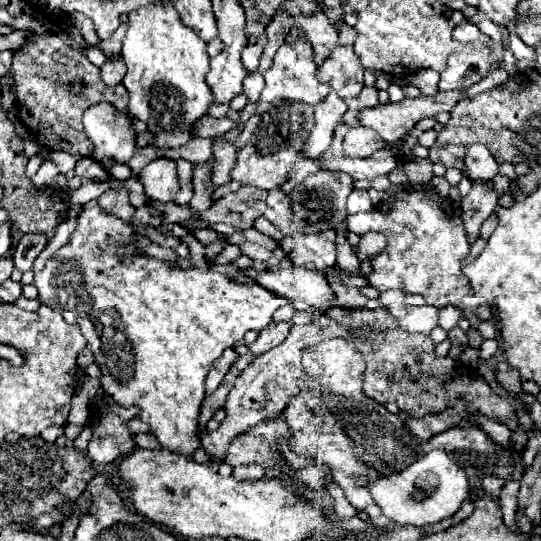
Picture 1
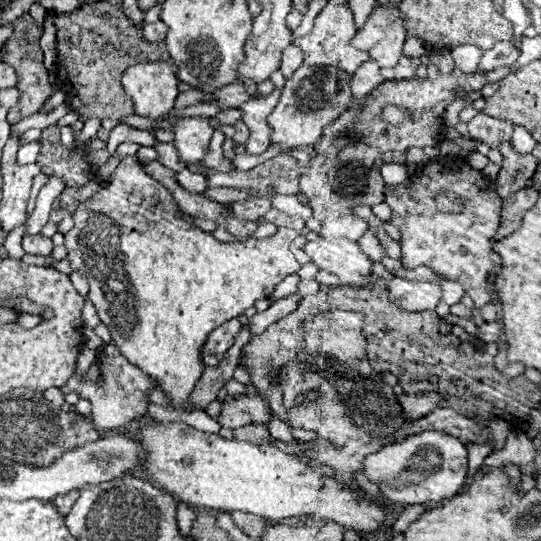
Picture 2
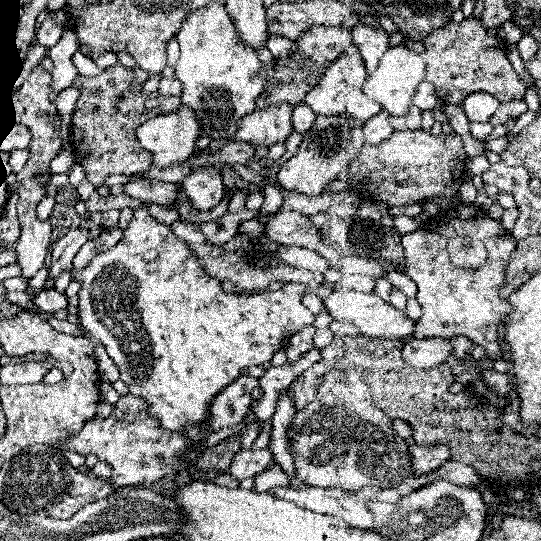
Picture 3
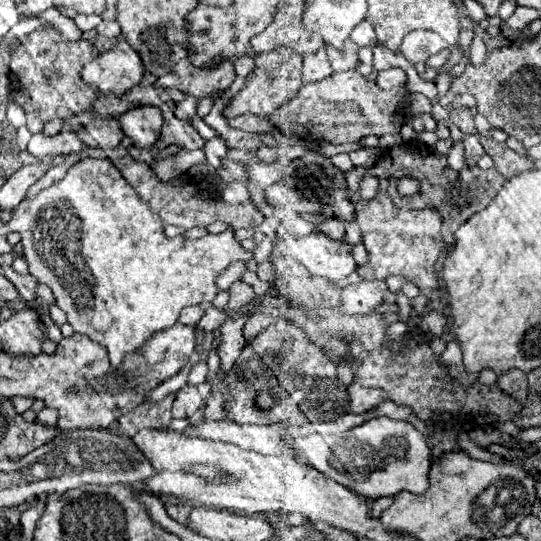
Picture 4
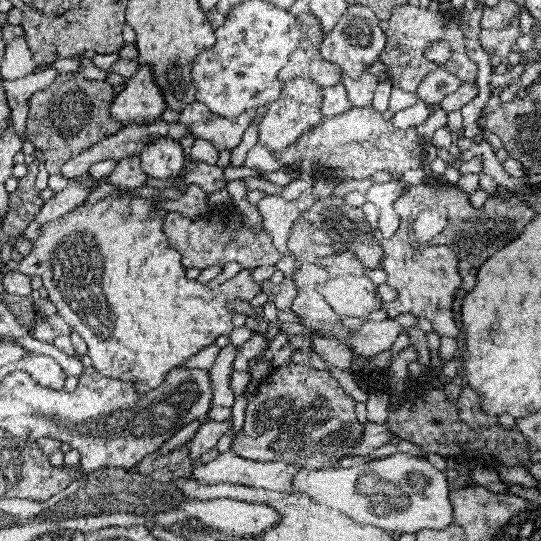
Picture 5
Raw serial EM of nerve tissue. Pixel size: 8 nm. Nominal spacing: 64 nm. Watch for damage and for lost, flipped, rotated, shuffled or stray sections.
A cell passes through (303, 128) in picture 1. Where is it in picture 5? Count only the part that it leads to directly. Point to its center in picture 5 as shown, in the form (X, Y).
(299, 109)

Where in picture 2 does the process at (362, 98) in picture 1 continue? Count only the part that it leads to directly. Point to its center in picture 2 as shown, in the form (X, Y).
(403, 70)

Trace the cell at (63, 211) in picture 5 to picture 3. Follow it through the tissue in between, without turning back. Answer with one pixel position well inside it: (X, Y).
(68, 246)

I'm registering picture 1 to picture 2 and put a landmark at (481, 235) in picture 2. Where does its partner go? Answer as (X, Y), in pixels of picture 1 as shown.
(449, 260)

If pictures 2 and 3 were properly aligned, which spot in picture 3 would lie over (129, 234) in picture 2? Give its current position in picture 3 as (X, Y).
(145, 291)

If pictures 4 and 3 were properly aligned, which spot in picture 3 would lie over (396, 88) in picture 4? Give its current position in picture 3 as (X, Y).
(455, 150)

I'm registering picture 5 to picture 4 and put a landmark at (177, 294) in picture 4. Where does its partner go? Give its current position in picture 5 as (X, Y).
(198, 332)

